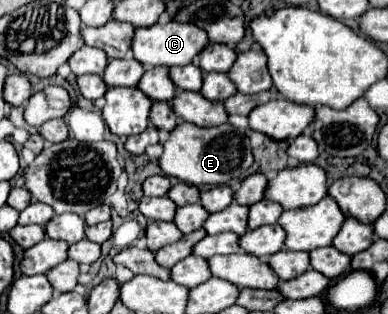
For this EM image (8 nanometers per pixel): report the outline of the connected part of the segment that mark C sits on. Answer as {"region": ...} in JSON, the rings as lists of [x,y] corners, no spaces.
{"region":[[[168,21],[168,23],[156,23],[152,27],[140,27],[134,31],[132,37],[132,53],[134,59],[146,67],[158,67],[158,65],[188,65],[192,63],[192,59],[204,49],[208,37],[202,29],[198,29],[196,25],[190,23],[176,23],[176,21]]]}

